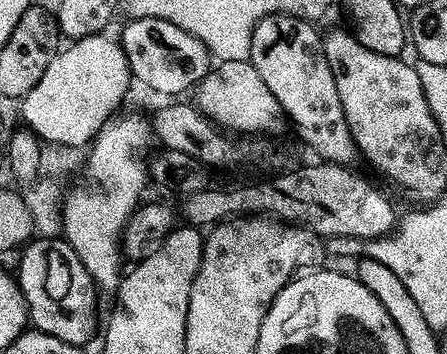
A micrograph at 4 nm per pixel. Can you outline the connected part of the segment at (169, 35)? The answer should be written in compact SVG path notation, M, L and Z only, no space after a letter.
M135 17L127 20L122 29L120 44L130 64L130 71L135 82L147 85L158 93L182 93L185 89L193 90L198 82L203 81L212 68L212 58L206 45L196 35L176 27L176 23L168 23L168 19L159 17Z

